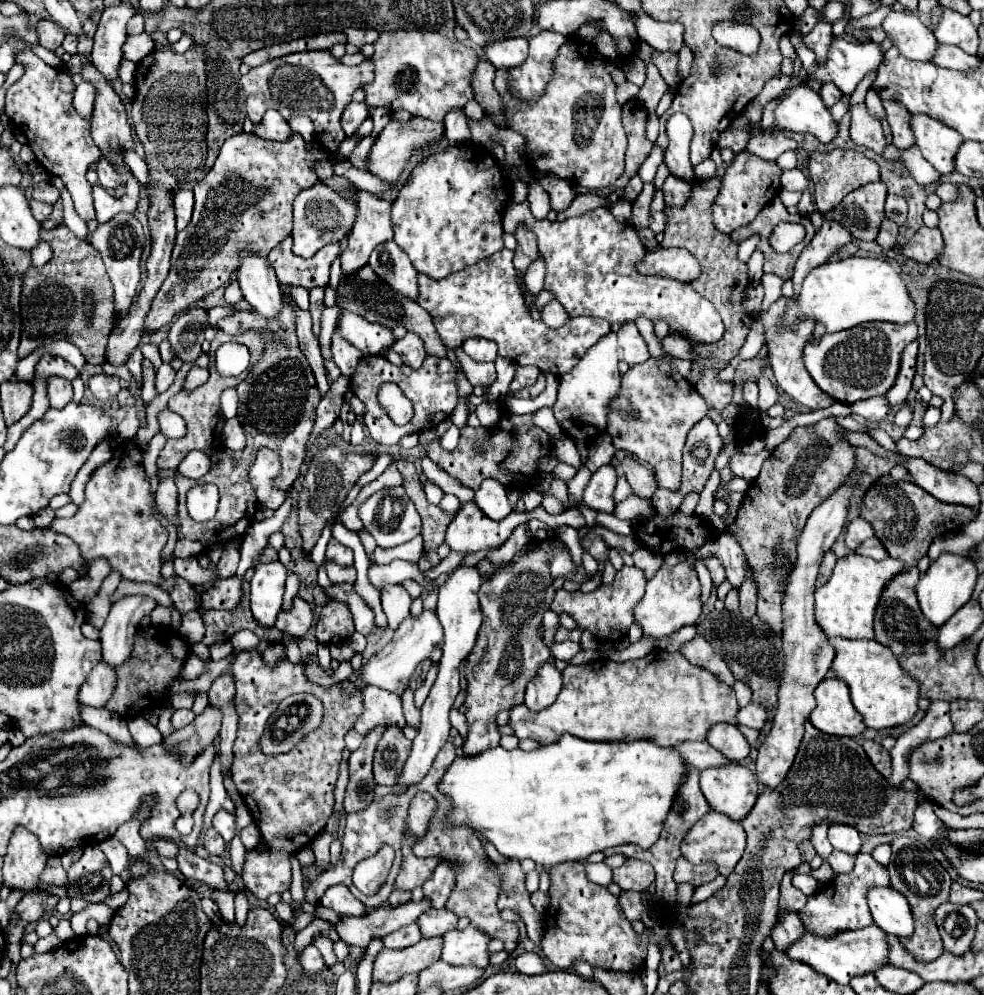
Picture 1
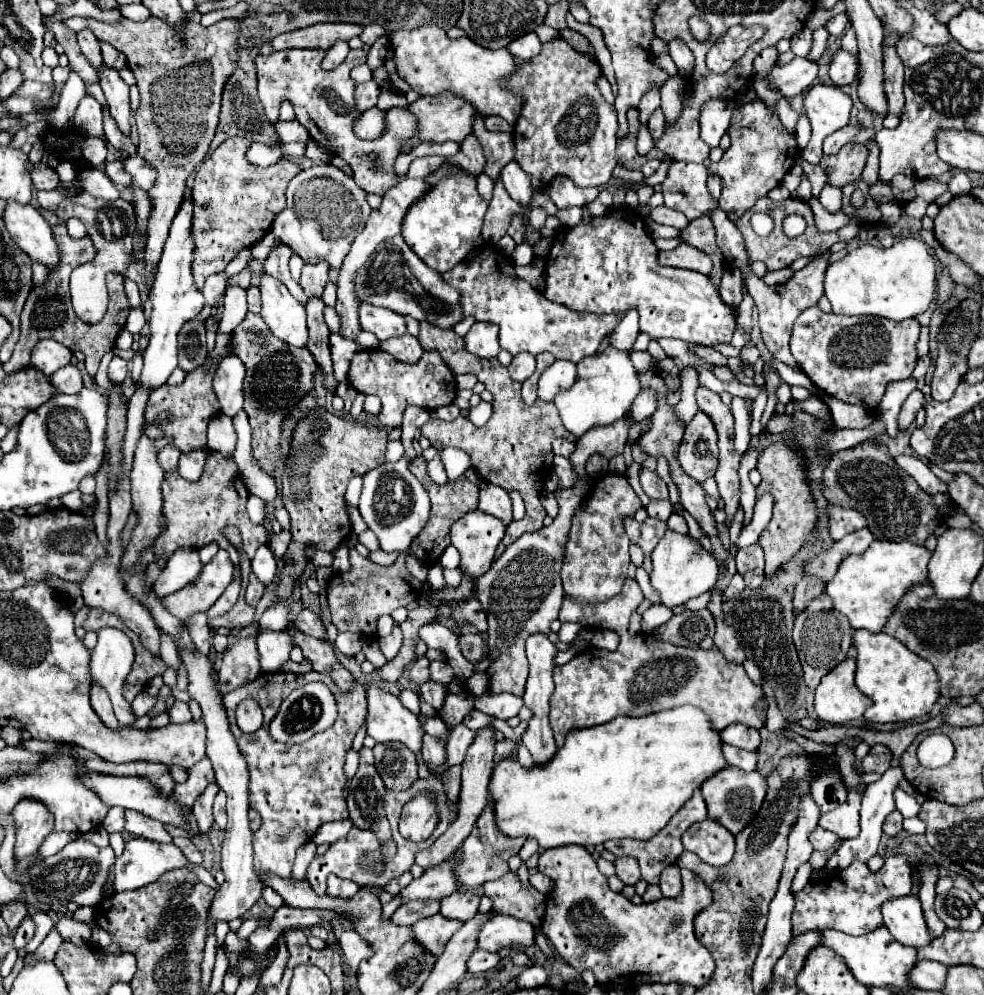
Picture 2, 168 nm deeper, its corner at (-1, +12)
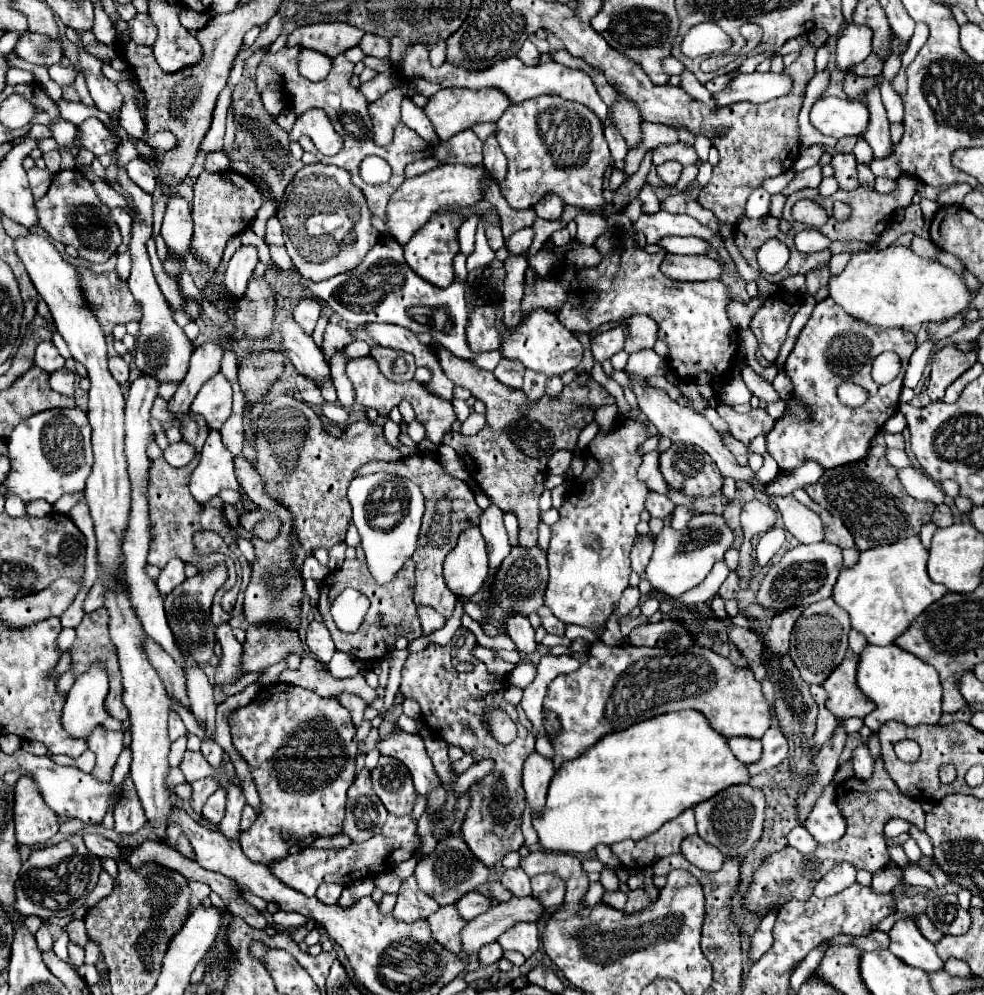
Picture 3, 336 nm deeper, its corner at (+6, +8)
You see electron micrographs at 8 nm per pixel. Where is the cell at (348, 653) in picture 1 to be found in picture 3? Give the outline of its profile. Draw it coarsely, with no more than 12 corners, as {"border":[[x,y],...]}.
{"border":[[421,607],[419,617],[425,633],[441,629],[447,621],[431,607]]}

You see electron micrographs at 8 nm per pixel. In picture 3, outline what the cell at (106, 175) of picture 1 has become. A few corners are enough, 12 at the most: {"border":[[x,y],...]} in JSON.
{"border":[[137,157],[127,163],[127,175],[145,193],[157,179],[151,165]]}

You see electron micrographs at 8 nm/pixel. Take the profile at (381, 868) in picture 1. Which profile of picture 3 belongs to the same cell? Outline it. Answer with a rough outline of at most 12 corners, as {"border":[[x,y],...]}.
{"border":[[361,769],[347,791],[343,833],[379,835],[387,809]]}

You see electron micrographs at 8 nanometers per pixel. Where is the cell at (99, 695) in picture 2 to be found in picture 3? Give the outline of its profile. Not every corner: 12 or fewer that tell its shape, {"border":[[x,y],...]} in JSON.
{"border":[[97,727],[87,745],[97,757],[91,775],[109,783],[123,733]]}

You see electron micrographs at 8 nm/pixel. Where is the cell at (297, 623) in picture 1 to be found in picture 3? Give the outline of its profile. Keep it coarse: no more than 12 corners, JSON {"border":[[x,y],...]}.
{"border":[[311,621],[305,643],[323,663],[329,663],[335,645],[329,629]]}

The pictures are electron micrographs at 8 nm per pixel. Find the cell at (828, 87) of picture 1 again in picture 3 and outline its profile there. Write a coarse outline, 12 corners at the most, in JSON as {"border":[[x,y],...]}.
{"border":[[847,25],[837,39],[837,65],[847,71],[871,53],[873,31]]}

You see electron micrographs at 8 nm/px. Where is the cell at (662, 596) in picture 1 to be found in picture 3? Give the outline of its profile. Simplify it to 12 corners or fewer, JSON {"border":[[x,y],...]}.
{"border":[[723,515],[663,527],[645,571],[669,597],[697,587],[733,549]]}

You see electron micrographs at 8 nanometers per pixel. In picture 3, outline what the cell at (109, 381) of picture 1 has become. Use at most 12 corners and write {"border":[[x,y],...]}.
{"border":[[121,357],[109,359],[109,371],[117,381],[125,381],[129,367]]}

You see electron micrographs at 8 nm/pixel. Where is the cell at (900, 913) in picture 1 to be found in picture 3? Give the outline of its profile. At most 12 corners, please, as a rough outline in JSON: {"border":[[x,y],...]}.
{"border":[[913,921],[889,931],[891,953],[925,973],[943,969]]}

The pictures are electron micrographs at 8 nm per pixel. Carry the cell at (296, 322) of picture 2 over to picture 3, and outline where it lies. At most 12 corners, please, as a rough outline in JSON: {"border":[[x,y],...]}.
{"border":[[285,319],[281,343],[297,373],[317,387],[331,375],[323,351]]}

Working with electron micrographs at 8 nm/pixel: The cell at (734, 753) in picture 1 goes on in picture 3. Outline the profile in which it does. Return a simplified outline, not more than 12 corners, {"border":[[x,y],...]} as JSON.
{"border":[[731,737],[729,747],[743,763],[761,759],[761,741]]}

